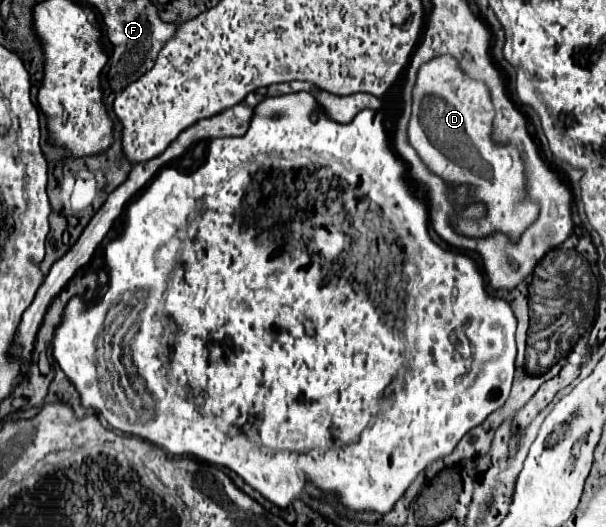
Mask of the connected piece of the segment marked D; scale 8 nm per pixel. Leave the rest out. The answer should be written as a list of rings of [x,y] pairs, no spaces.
[[[441,55],[433,57],[425,65],[419,67],[417,71],[417,81],[413,87],[413,101],[411,101],[411,121],[407,127],[407,141],[409,145],[417,151],[425,167],[441,177],[451,189],[459,185],[467,185],[467,201],[465,205],[471,203],[481,203],[485,205],[485,215],[479,219],[465,219],[461,215],[451,215],[451,225],[459,235],[465,237],[491,237],[495,233],[503,233],[509,237],[511,243],[517,243],[519,235],[523,235],[525,227],[529,227],[537,215],[539,215],[539,205],[529,199],[527,195],[527,179],[525,179],[525,163],[513,143],[501,145],[497,143],[491,133],[493,133],[493,117],[495,109],[491,103],[489,89],[483,81],[475,81],[467,77],[459,63],[451,55]]]

